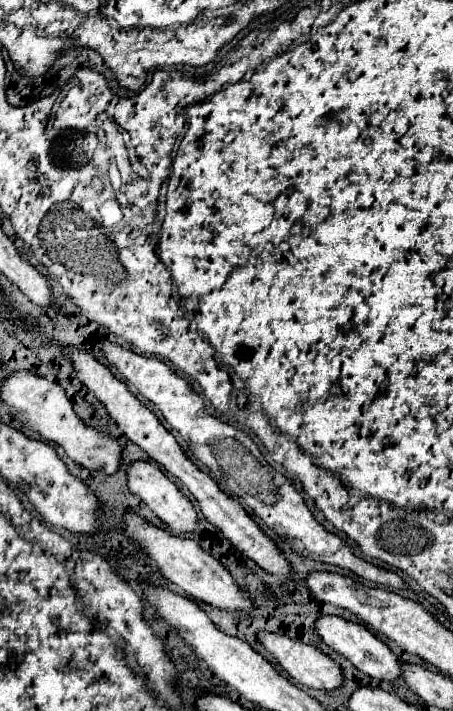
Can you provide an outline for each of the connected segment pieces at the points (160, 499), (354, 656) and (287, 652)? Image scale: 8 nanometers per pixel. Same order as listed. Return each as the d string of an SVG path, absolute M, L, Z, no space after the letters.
M134 462L128 472L128 488L132 494L140 496L172 532L198 532L198 516L192 502L178 490L178 486L166 474L160 472L158 466L148 462Z
M320 616L318 622L316 622L316 628L318 628L318 634L322 636L322 640L330 648L334 648L342 656L346 656L360 672L368 674L370 678L394 682L402 676L398 656L380 638L376 638L370 630L366 630L364 626L360 626L356 622L350 622L350 620L344 620L344 618L338 618L338 616Z
M260 632L258 640L264 644L264 648L278 660L278 664L300 684L304 684L306 688L316 688L316 690L338 690L344 684L344 674L338 662L334 662L330 656L326 656L322 650L304 644L302 640L292 640L288 636L282 634L268 634L268 632Z

